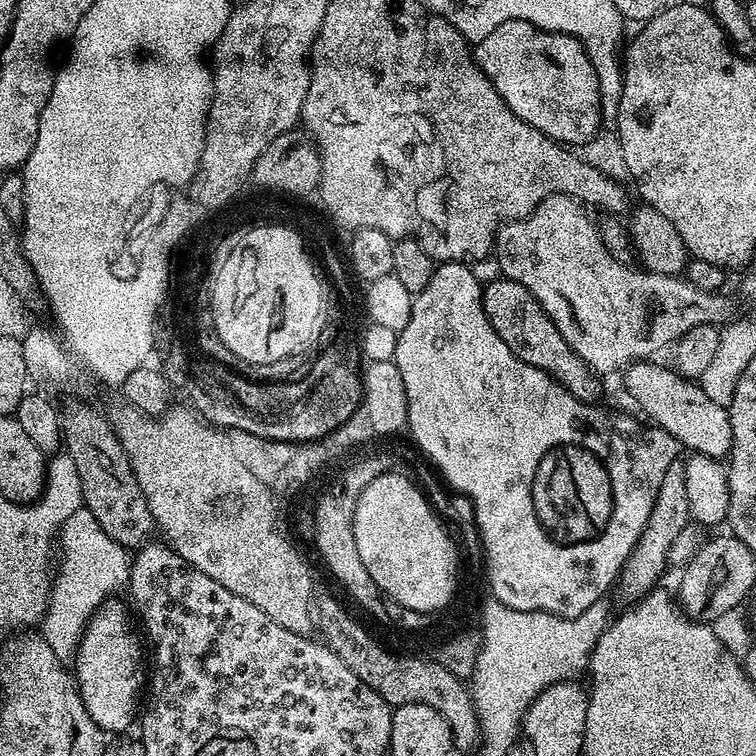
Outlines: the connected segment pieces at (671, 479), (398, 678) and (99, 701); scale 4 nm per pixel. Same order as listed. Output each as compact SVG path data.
M677 462L666 470L666 478L662 478L662 486L658 486L658 498L654 502L654 510L648 519L648 525L644 528L644 533L640 535L640 540L630 550L630 558L622 566L618 577L618 589L624 602L635 602L647 596L649 592L657 587L656 584L664 576L664 567L669 567L668 555L670 546L678 537L684 527L690 524L688 514L688 503L686 502L686 482L684 481L683 463Z
M324 596L315 601L314 624L333 652L373 688L378 695L393 706L401 704L425 704L434 706L438 714L446 718L452 731L452 738L457 749L475 749L480 742L480 723L476 717L476 707L472 701L472 693L466 687L465 681L455 676L446 666L442 666L435 658L423 660L420 656L395 656L387 652L342 605L330 597Z
M103 606L89 618L77 646L74 675L90 718L94 718L105 734L124 734L131 724L133 727L138 716L136 699L140 696L140 687L146 684L146 656L144 660L140 640L128 625L128 616L122 609Z

